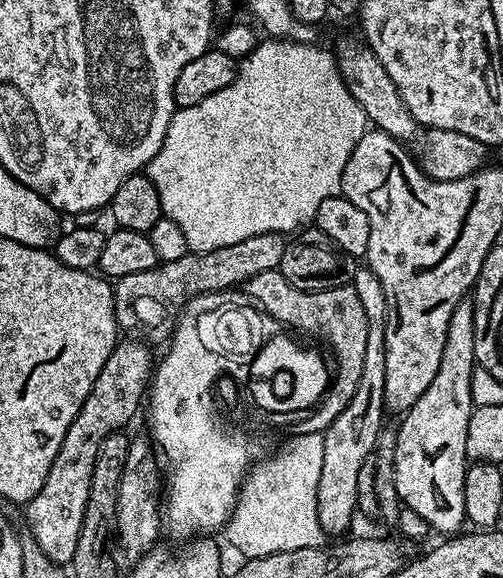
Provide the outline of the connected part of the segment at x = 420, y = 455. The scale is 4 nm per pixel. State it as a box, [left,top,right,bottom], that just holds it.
[394,298,477,537]

